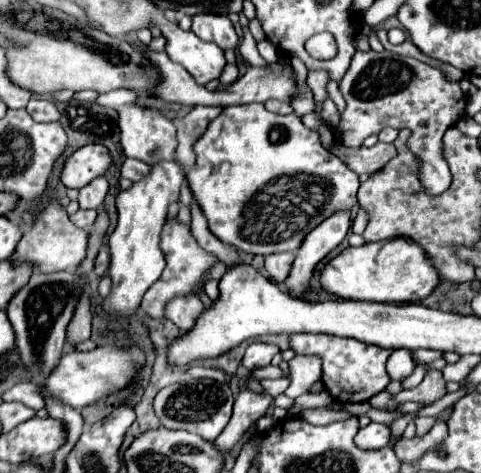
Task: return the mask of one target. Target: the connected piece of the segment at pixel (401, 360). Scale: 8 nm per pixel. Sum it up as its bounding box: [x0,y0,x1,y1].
[386,348,414,382]

